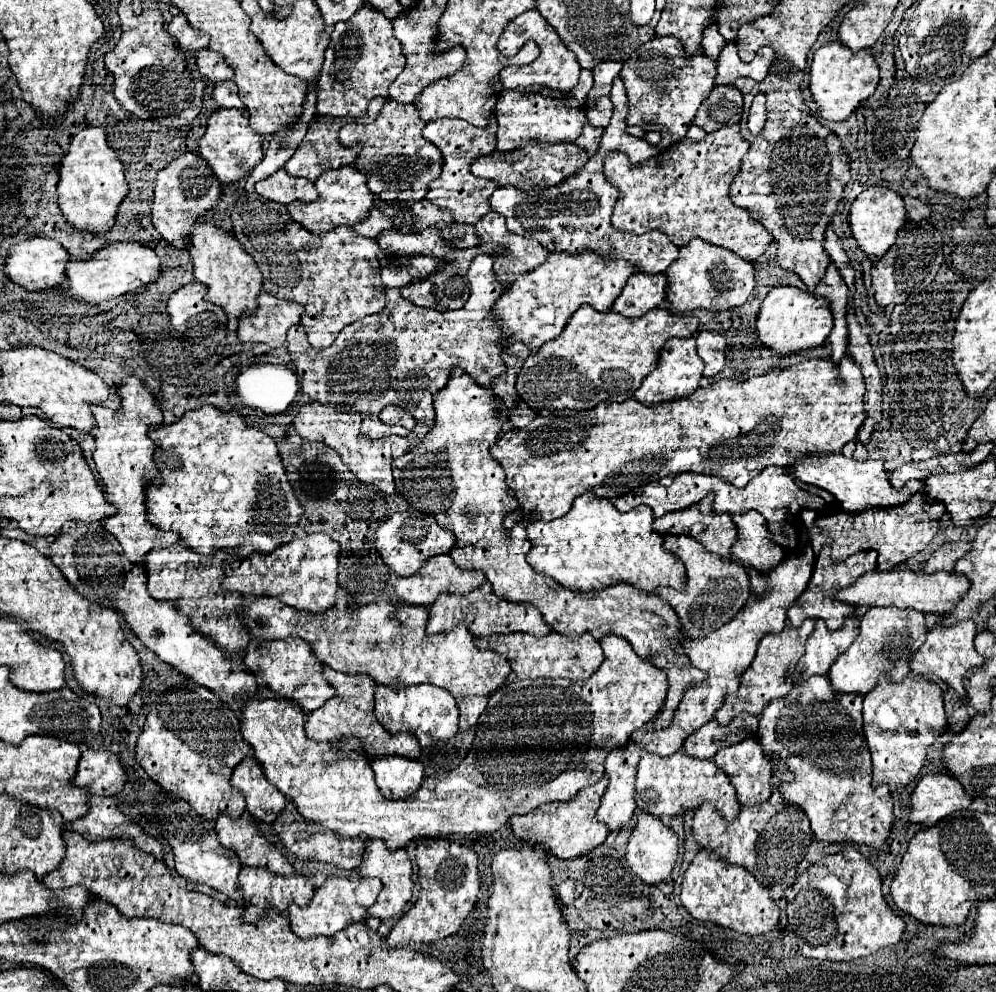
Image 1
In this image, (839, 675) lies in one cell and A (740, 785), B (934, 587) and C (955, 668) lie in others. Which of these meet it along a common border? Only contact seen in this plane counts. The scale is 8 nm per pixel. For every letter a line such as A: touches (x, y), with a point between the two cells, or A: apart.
A: apart
B: touches (895, 606)
C: touches (916, 651)

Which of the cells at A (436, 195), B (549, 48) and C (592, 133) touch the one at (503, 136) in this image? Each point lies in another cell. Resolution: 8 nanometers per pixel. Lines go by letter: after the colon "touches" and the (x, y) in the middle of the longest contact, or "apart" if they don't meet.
A: touches (495, 133)
B: touches (540, 85)
C: touches (581, 132)

